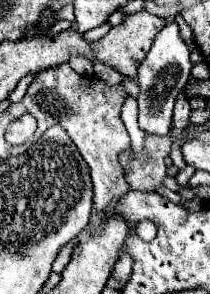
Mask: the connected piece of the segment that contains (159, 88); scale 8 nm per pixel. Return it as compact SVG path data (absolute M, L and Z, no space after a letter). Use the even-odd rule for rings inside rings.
M167 19L167 25L157 35L151 51L137 67L137 85L139 85L139 127L145 133L153 135L169 135L173 127L173 103L181 89L185 89L189 81L191 61L189 61L189 49L185 41L179 35L179 27L175 21Z

